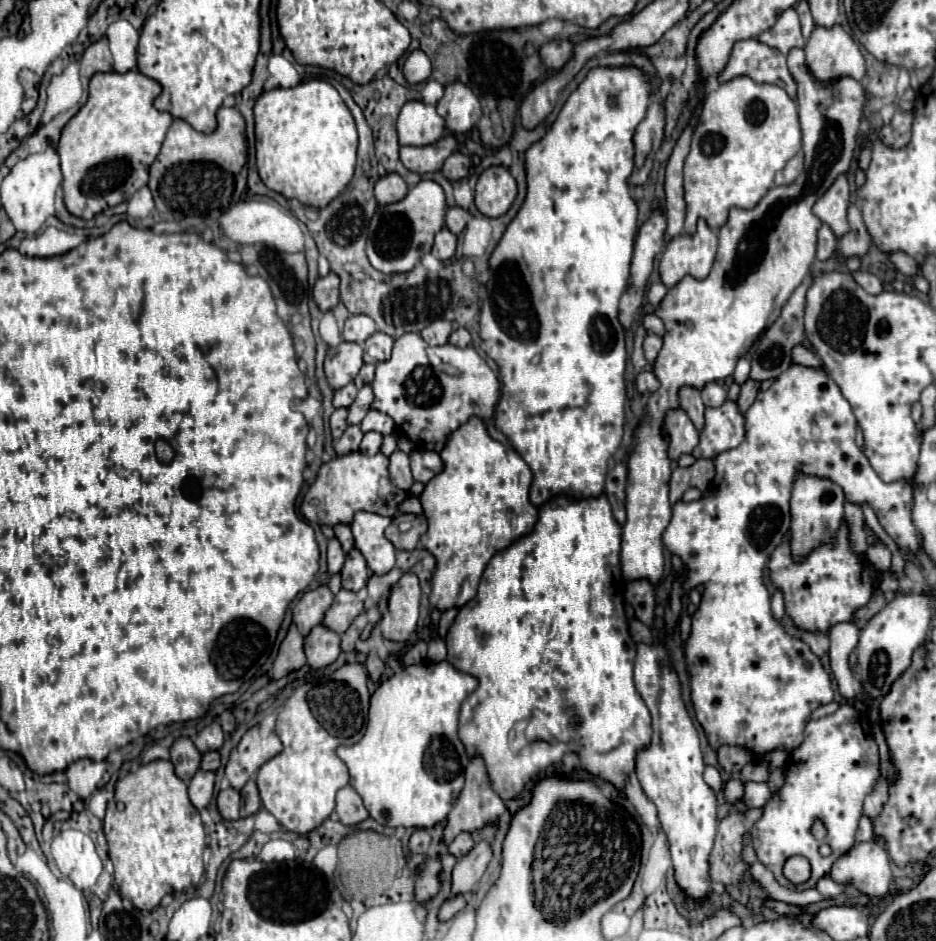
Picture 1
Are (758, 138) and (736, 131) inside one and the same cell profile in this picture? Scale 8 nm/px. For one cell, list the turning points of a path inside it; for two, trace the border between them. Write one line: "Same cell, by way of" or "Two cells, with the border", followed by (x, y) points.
Same cell, by way of (747, 135)

